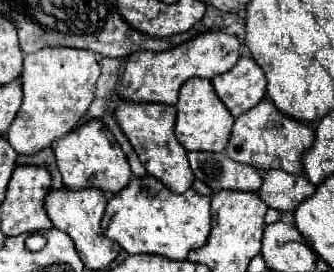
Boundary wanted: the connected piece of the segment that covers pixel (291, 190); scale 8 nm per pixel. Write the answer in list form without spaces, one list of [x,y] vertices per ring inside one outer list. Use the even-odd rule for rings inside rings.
[[[265,172],[259,196],[269,208],[293,212],[307,196],[313,196],[315,186],[305,176],[291,176],[287,172]]]

